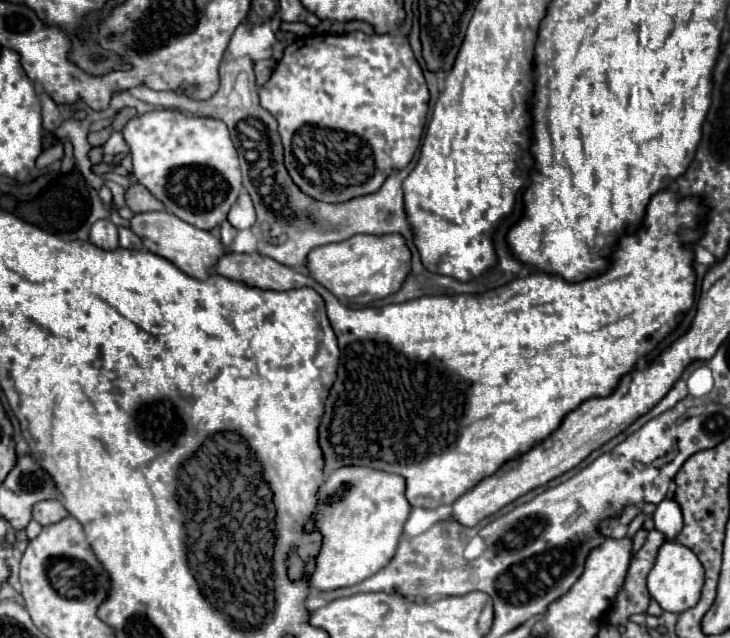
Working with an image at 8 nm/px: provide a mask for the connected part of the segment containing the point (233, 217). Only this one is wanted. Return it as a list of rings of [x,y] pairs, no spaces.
[[[240,194],[240,198],[236,200],[236,204],[232,206],[232,210],[228,214],[228,222],[236,230],[246,230],[246,228],[254,226],[256,212],[252,210],[252,200],[248,198],[248,194]]]

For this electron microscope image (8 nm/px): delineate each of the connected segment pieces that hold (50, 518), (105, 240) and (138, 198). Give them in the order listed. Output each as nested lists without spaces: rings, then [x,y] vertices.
[[[54,498],[54,500],[44,500],[44,502],[38,502],[34,506],[34,520],[40,522],[42,526],[48,526],[48,524],[54,524],[54,522],[60,522],[62,518],[68,516],[68,510],[64,508],[64,504]]]
[[[98,220],[92,224],[90,242],[102,250],[118,248],[118,228],[110,220]]]
[[[132,184],[126,190],[126,204],[132,212],[150,212],[150,210],[164,210],[164,204],[154,198],[142,184]]]

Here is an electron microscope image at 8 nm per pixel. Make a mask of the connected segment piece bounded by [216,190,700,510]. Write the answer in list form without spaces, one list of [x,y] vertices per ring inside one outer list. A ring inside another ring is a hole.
[[[660,190],[650,198],[640,228],[636,228],[634,232],[626,232],[618,238],[618,242],[614,244],[612,254],[610,254],[610,266],[604,274],[600,274],[596,278],[586,278],[582,282],[566,282],[564,278],[554,276],[554,274],[534,272],[534,274],[528,274],[524,278],[516,278],[508,286],[488,290],[482,296],[480,294],[422,296],[416,300],[408,300],[402,304],[388,304],[382,308],[370,308],[370,306],[368,308],[348,308],[348,306],[340,304],[334,294],[320,288],[314,278],[300,274],[300,272],[294,272],[292,268],[278,264],[276,260],[266,258],[262,254],[230,252],[224,258],[220,258],[216,272],[220,276],[226,276],[226,278],[236,280],[236,282],[244,282],[246,286],[260,288],[260,290],[292,290],[292,288],[304,288],[306,286],[306,288],[316,290],[322,296],[322,300],[326,304],[326,314],[328,314],[330,326],[338,338],[338,348],[340,348],[338,376],[330,388],[328,398],[324,400],[324,416],[322,416],[320,428],[318,428],[318,444],[320,444],[322,454],[324,454],[324,472],[332,472],[332,470],[338,470],[342,466],[366,466],[366,468],[374,468],[374,470],[382,470],[382,472],[400,474],[406,482],[404,494],[406,494],[406,500],[410,502],[410,506],[434,510],[442,504],[452,504],[456,498],[460,498],[460,494],[464,494],[464,490],[468,490],[468,486],[476,486],[476,482],[480,482],[480,478],[486,478],[488,474],[492,474],[492,470],[496,470],[496,466],[500,466],[500,462],[504,462],[504,458],[516,458],[516,454],[524,454],[524,450],[528,450],[528,446],[534,446],[536,442],[540,442],[540,438],[548,438],[548,434],[552,434],[552,430],[556,430],[556,426],[560,426],[564,414],[568,414],[568,410],[574,410],[576,406],[580,406],[580,402],[584,402],[588,398],[610,394],[618,386],[620,378],[634,368],[638,358],[646,356],[666,334],[670,334],[676,328],[676,324],[682,320],[682,316],[694,304],[696,274],[692,270],[692,258],[688,258],[688,254],[684,254],[684,250],[680,250],[680,238],[688,238],[688,242],[696,242],[696,230],[692,230],[692,222],[696,222],[696,210],[700,210],[700,206],[696,206],[696,202],[692,202],[692,198],[684,198],[684,202],[680,202],[680,198],[676,198],[674,192]]]

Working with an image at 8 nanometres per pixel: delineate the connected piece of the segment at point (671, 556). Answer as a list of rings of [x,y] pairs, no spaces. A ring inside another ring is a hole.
[[[664,542],[664,546],[658,552],[656,564],[648,574],[648,590],[650,590],[652,598],[662,606],[662,610],[682,614],[698,604],[704,580],[706,580],[704,566],[700,564],[698,556],[690,548],[686,548],[678,542]]]

